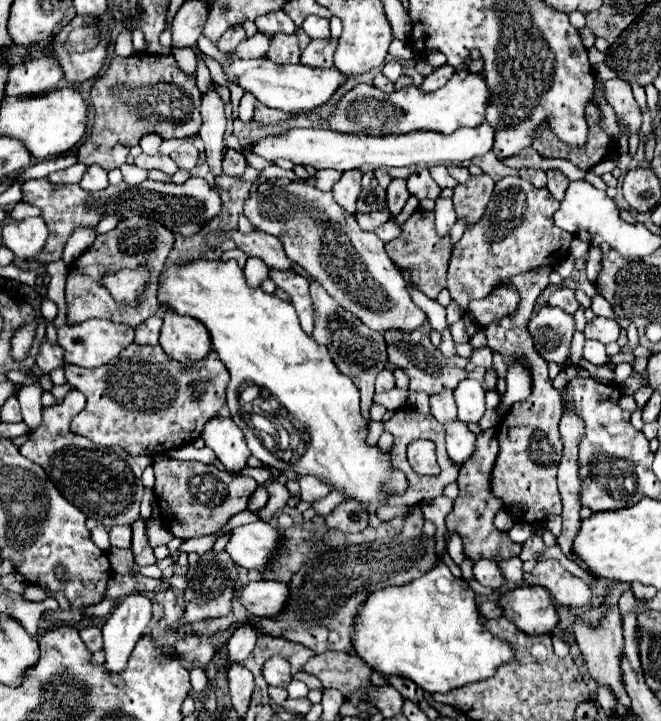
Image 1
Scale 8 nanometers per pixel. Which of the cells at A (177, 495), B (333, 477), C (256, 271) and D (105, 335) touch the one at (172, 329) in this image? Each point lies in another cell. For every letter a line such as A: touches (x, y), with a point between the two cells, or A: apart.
A: apart
B: touches (196, 319)
C: apart
D: apart

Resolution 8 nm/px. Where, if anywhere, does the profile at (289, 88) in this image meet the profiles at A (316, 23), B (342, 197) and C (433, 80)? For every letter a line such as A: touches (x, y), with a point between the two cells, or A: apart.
A: apart
B: apart
C: apart

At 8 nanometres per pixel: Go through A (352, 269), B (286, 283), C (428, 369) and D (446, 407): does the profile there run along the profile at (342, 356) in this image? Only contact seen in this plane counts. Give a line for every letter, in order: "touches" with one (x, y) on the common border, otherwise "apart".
A: touches (345, 308)
B: touches (312, 307)
C: touches (386, 347)
D: apart

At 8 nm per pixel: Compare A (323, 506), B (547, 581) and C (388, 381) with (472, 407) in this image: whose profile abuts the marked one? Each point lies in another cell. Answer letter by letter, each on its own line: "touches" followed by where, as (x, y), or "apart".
A: apart
B: apart
C: apart

